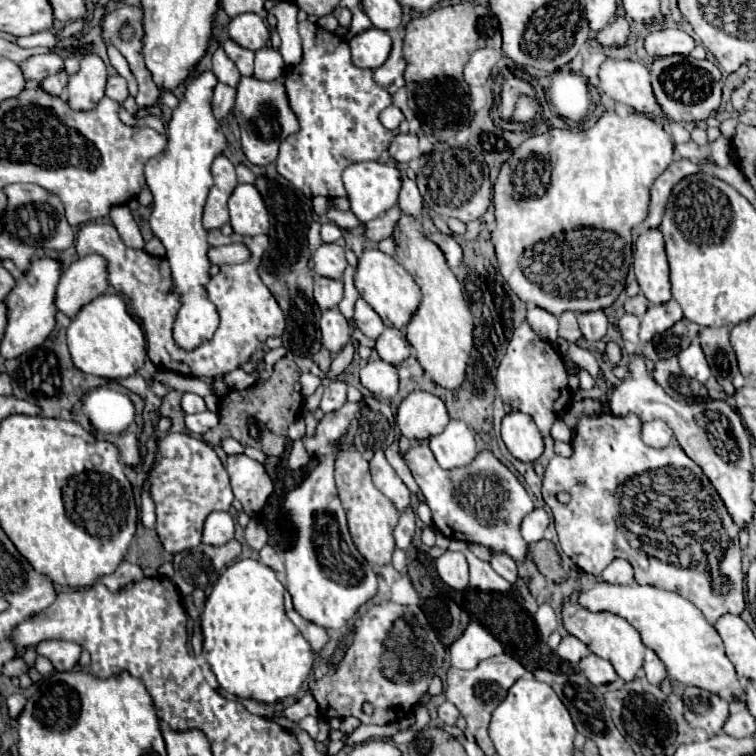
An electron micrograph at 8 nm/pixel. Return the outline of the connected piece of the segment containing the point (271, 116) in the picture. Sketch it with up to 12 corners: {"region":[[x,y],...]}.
{"region":[[283,76],[241,78],[235,116],[251,164],[277,160],[299,130]]}

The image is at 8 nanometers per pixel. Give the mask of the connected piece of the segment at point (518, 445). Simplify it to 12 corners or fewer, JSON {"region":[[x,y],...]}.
{"region":[[519,410],[503,418],[501,438],[521,462],[543,454],[533,418]]}

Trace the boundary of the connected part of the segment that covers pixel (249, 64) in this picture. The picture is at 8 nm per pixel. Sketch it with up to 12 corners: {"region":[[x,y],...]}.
{"region":[[225,40],[223,50],[241,76],[253,74],[251,50]]}

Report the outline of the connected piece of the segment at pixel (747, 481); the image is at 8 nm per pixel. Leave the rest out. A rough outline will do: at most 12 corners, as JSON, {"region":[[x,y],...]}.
{"region":[[641,356],[611,392],[615,416],[663,420],[701,466],[729,516],[747,528],[755,514],[749,444],[723,460],[695,406],[649,378]]}

